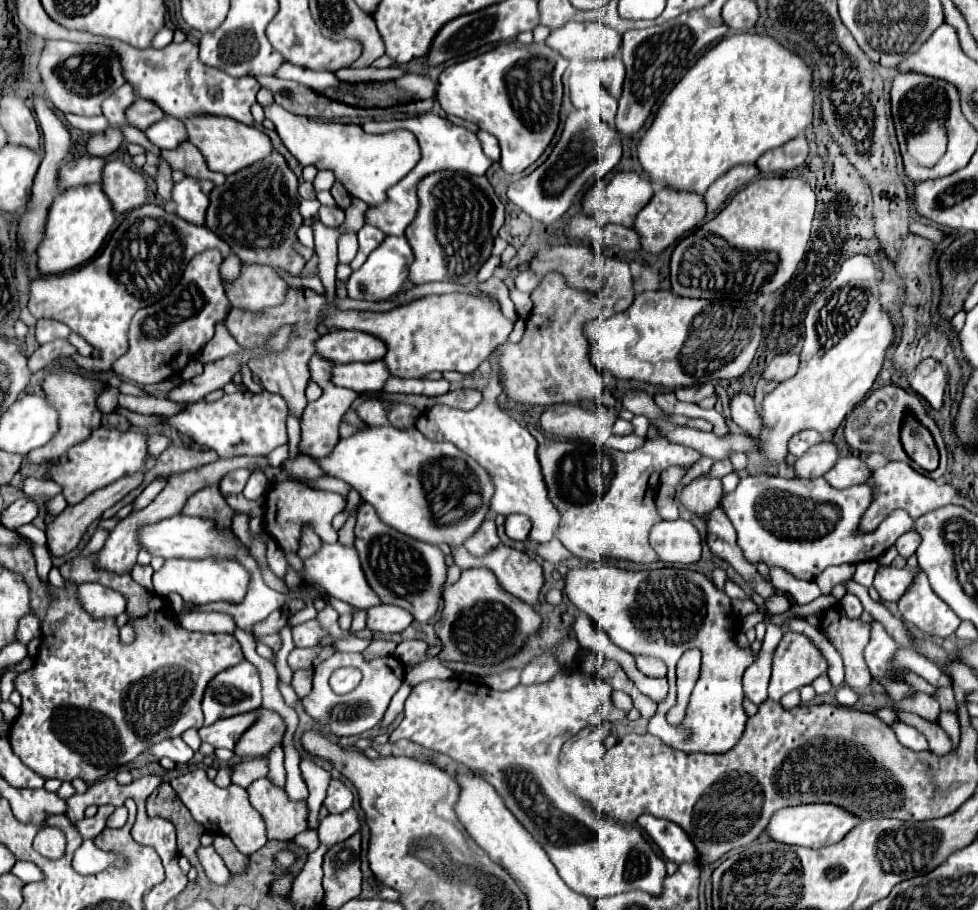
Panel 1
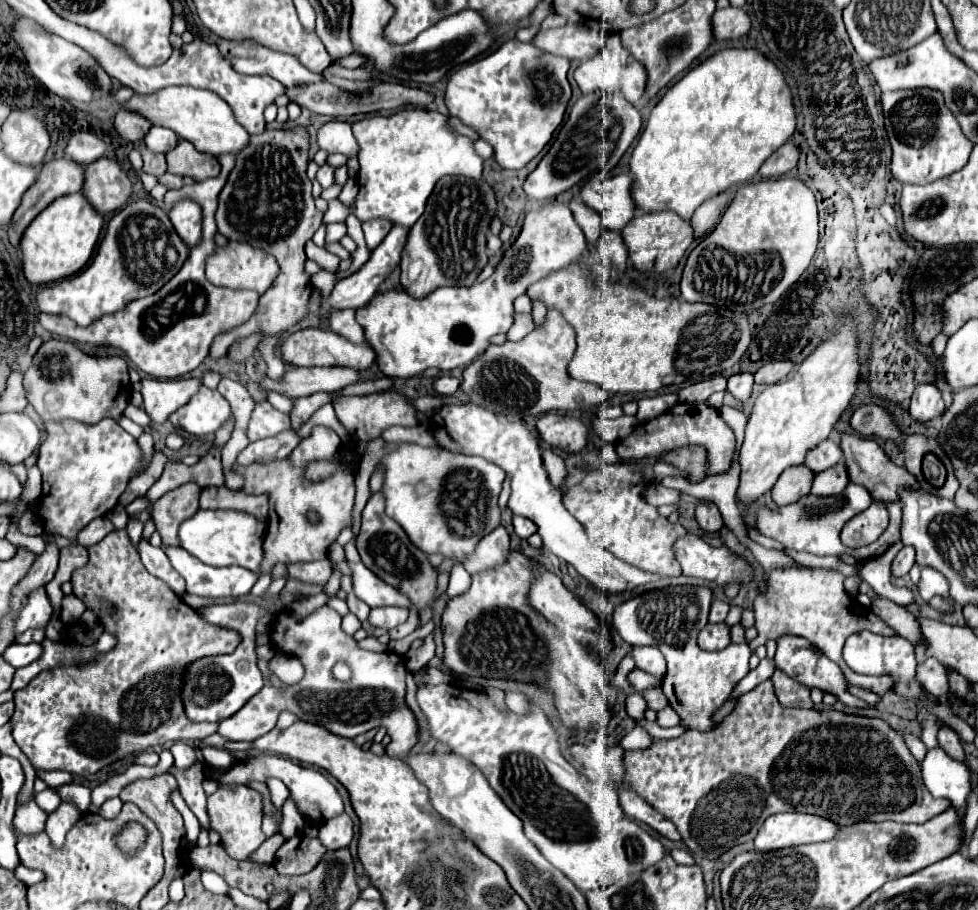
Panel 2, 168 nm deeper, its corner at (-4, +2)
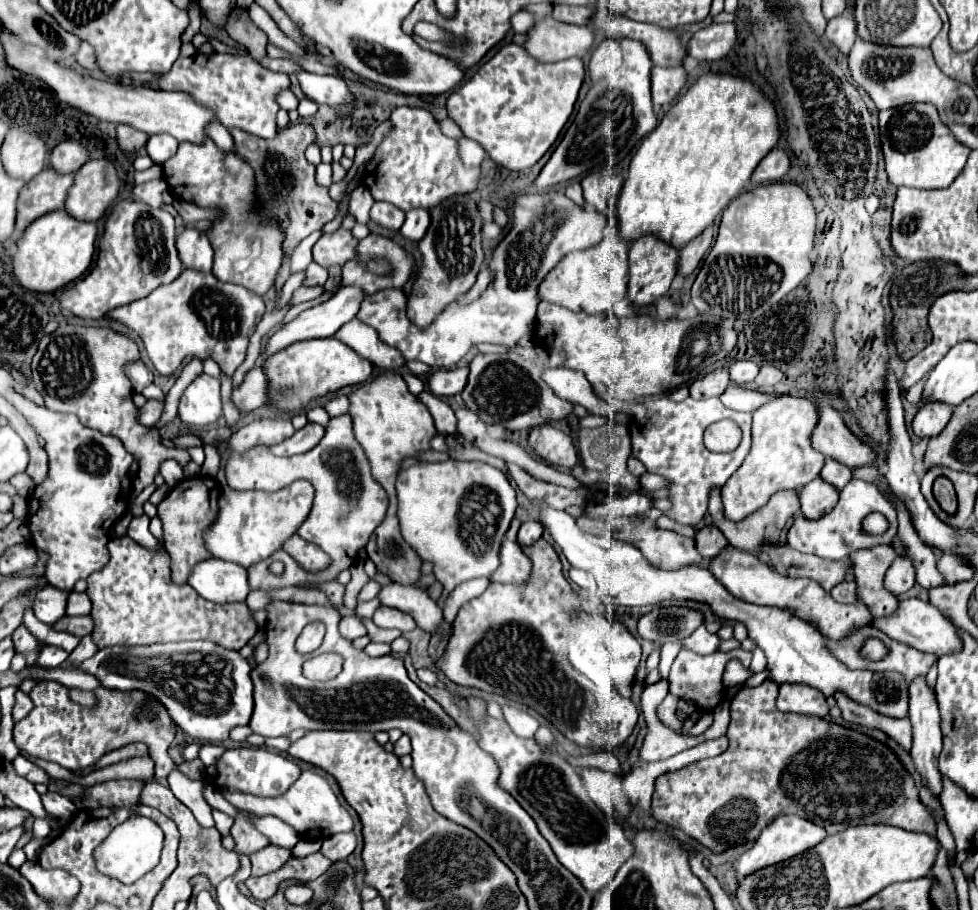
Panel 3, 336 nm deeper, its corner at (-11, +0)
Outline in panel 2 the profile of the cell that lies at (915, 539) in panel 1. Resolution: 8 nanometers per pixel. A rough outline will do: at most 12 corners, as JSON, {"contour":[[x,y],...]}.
{"contour":[[903,546],[893,560],[891,576],[909,574],[915,564],[913,548]]}

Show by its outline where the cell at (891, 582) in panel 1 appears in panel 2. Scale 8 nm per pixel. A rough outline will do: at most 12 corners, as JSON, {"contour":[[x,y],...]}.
{"contour":[[923,568],[917,590],[925,602],[949,598],[949,582],[939,570]]}

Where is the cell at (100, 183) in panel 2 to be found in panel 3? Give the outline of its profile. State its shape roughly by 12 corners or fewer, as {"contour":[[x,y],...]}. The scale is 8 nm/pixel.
{"contour":[[88,160],[68,190],[66,212],[96,222],[122,182],[112,162]]}

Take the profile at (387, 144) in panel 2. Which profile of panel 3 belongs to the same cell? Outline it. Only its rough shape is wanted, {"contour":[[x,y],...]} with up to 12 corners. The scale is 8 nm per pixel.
{"contour":[[396,108],[362,180],[404,212],[474,192],[426,108]]}

